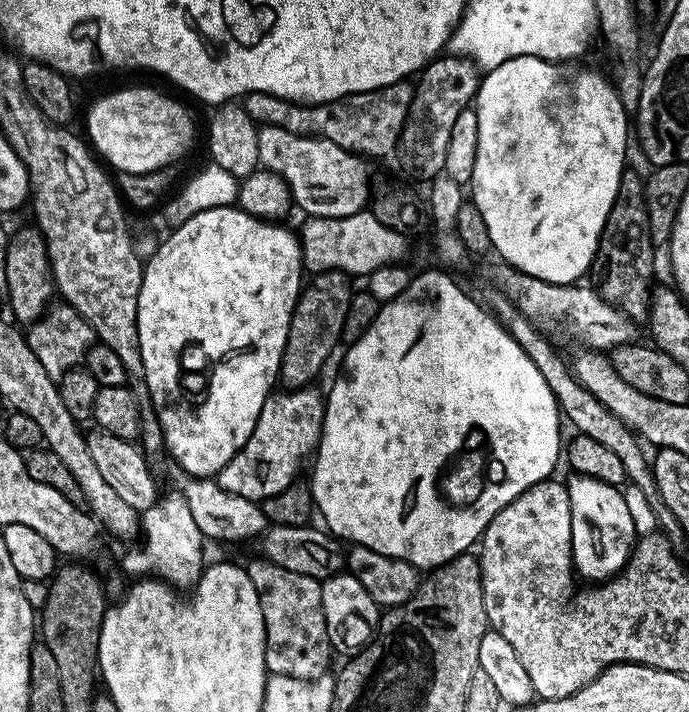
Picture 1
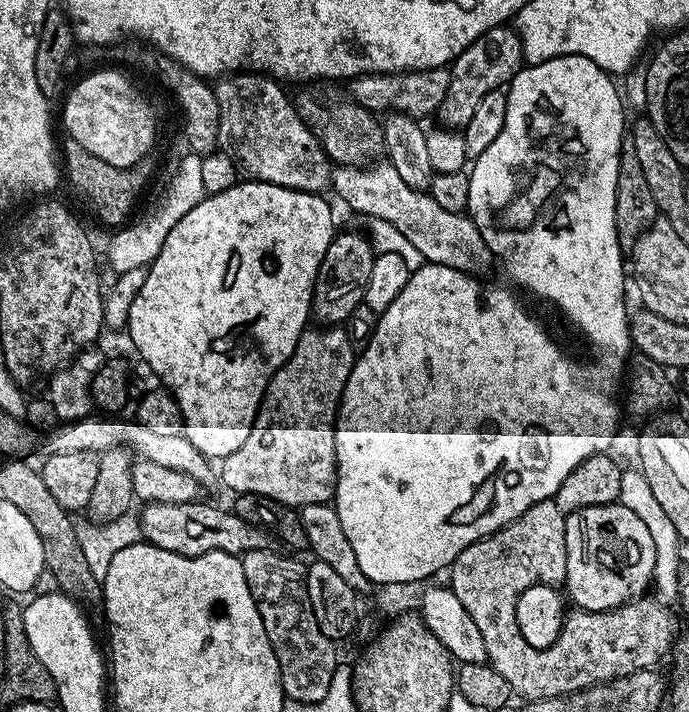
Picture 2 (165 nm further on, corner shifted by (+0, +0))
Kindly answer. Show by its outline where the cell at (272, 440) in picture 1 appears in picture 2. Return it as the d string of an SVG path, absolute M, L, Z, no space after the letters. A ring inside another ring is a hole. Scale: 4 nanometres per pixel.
M312 326L300 335L300 341L296 343L294 354L287 362L270 378L270 382L264 391L264 397L260 403L260 409L256 412L256 417L252 423L250 434L246 437L246 442L234 450L234 454L224 457L218 468L219 479L232 491L232 494L245 492L246 494L266 494L266 498L274 498L274 502L282 502L286 506L294 509L302 509L307 504L326 504L335 497L336 494L336 443L334 434L336 433L336 414L340 406L340 399L346 390L346 382L350 378L350 370L356 365L358 352L352 340L348 337L348 329L344 326Z

